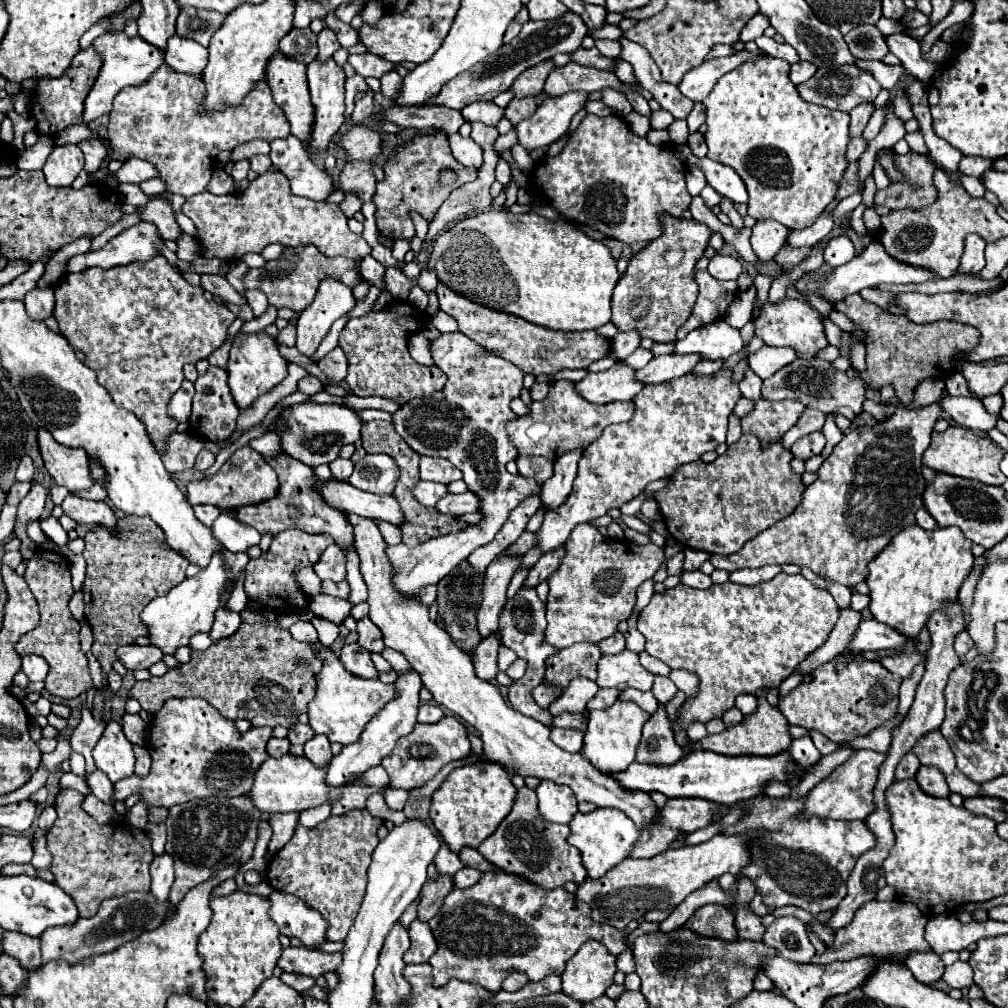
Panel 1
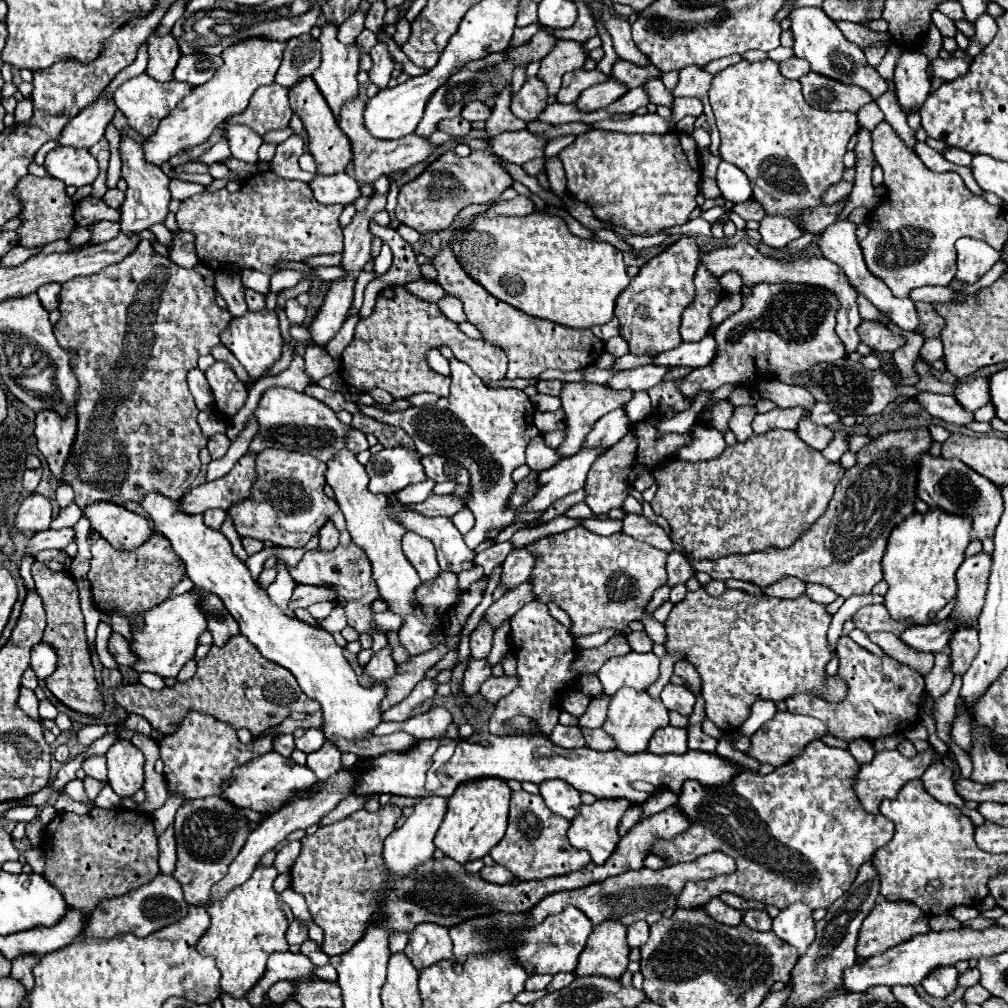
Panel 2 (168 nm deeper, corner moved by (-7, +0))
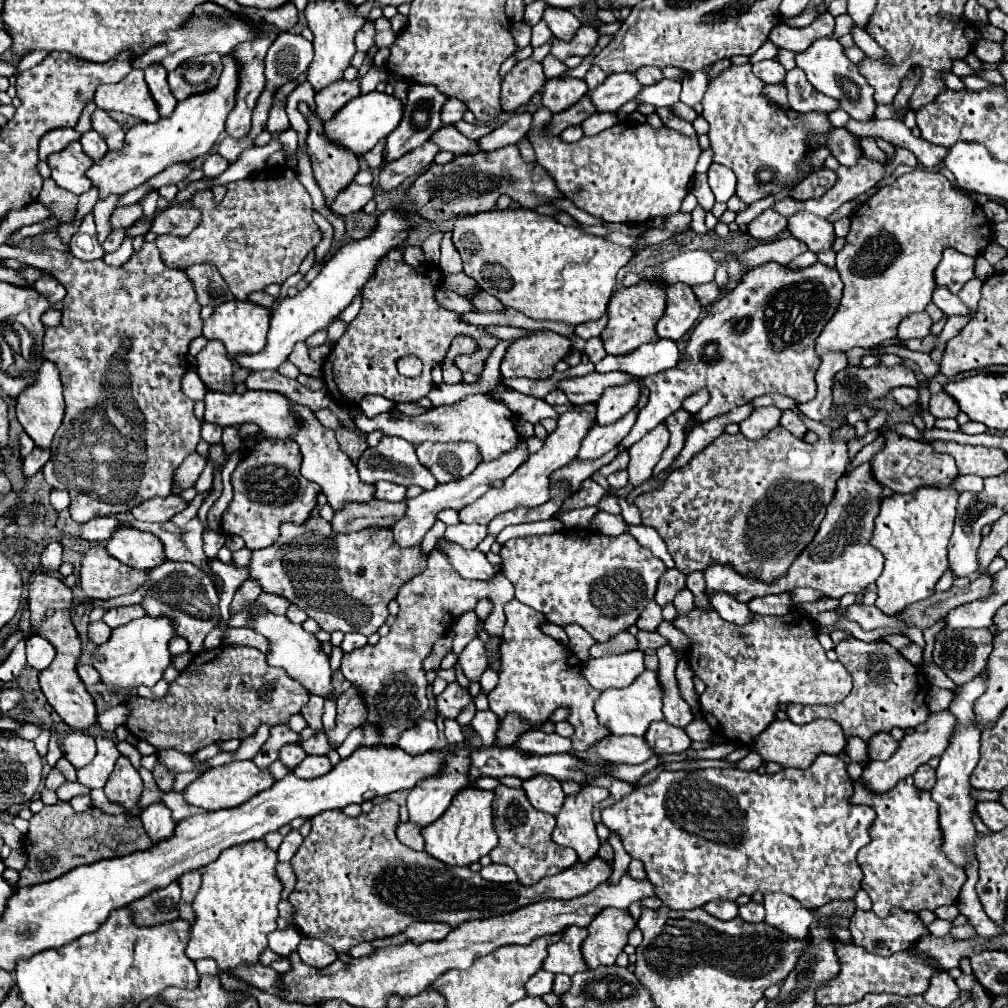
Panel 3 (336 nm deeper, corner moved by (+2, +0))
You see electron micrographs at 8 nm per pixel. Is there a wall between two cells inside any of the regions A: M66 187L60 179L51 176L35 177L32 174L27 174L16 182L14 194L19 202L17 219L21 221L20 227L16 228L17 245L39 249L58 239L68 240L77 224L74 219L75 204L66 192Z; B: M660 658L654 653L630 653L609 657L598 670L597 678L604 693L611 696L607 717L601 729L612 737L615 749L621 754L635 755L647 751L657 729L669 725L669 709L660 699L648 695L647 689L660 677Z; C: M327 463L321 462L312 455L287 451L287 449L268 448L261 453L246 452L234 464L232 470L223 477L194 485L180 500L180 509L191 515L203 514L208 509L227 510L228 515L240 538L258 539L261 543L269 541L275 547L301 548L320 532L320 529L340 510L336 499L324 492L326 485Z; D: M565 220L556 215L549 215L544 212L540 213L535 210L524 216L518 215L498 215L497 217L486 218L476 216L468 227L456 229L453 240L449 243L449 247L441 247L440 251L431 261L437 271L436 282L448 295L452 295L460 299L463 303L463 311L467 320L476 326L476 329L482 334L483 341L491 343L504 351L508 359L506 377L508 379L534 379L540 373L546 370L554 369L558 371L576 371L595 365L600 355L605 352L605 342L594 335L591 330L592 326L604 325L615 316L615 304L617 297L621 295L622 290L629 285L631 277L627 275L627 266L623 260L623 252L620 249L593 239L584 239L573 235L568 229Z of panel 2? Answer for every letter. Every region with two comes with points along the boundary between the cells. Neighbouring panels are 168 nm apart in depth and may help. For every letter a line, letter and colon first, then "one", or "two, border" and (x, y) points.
A: one
B: two, border (646, 691), (623, 687), (611, 696)
C: two, border (257, 454), (255, 457), (256, 480), (250, 488), (250, 495), (236, 502), (229, 511)
D: two, border (449, 246), (461, 268), (493, 296), (539, 318), (573, 328), (590, 328)

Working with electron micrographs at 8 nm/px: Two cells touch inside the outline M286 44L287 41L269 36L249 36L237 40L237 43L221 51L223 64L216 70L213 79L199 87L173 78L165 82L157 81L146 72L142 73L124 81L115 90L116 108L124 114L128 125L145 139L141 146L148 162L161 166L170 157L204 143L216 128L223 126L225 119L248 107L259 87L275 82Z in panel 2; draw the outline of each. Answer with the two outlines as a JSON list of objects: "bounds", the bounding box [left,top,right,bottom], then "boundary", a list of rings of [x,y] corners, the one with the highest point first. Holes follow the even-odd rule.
[{"bounds":[141,36,287,166],"boundary":[[[249,36],[237,40],[237,43],[221,51],[223,64],[216,70],[213,79],[194,87],[175,110],[172,110],[172,114],[160,121],[154,135],[141,144],[148,162],[161,166],[170,157],[204,143],[216,128],[223,126],[225,119],[244,111],[259,87],[275,82],[286,44],[287,41],[272,39],[269,36]]]},{"bounds":[113,72,194,139],"boundary":[[[145,72],[133,79],[124,81],[113,95],[116,108],[124,114],[128,125],[136,130],[143,139],[148,139],[151,138],[151,135],[154,135],[160,121],[171,115],[172,110],[175,110],[175,107],[192,90],[194,90],[192,84],[176,81],[173,78],[165,82],[157,81]]]}]

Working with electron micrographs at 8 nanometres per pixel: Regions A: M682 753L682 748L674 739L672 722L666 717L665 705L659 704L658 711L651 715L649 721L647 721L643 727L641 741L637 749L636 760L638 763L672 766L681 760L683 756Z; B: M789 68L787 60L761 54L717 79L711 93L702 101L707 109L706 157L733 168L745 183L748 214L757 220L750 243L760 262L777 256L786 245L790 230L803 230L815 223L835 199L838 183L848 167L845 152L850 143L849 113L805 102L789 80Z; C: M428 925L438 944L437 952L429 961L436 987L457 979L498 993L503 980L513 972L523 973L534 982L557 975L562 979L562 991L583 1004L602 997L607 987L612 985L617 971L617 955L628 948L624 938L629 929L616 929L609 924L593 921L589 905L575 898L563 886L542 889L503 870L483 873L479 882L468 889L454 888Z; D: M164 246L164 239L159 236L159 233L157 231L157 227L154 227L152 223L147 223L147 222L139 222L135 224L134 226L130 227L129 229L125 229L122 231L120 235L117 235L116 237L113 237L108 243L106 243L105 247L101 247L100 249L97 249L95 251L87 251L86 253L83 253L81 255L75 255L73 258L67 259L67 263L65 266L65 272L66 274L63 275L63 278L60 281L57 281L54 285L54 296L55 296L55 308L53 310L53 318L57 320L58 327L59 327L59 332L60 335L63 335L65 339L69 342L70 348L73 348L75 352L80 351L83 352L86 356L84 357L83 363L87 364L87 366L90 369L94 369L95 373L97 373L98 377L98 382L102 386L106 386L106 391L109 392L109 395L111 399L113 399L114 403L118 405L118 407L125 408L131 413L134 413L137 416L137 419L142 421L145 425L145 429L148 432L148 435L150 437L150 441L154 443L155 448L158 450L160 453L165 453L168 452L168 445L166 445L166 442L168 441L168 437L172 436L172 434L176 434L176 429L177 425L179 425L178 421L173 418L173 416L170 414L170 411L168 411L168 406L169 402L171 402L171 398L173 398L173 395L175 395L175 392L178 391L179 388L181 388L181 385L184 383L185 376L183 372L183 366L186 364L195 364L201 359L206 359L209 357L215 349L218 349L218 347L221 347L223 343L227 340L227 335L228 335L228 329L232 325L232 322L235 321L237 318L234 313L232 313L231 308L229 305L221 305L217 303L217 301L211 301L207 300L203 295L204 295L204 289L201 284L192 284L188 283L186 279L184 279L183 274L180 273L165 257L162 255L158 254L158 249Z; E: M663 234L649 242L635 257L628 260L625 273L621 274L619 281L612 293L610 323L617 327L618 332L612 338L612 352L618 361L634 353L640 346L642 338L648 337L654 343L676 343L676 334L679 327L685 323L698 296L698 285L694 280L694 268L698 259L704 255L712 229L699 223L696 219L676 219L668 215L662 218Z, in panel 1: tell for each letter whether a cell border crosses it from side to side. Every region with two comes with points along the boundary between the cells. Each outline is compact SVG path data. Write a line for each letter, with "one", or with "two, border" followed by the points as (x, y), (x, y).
A: one
B: two, border (757, 220), (774, 219), (781, 222), (789, 230)
C: two, border (616, 957), (600, 941), (595, 938), (589, 939), (568, 959), (560, 976)
D: two, border (157, 253), (146, 261), (132, 261), (110, 268), (91, 266), (78, 272), (66, 272)
E: two, border (618, 332), (633, 329), (642, 337)

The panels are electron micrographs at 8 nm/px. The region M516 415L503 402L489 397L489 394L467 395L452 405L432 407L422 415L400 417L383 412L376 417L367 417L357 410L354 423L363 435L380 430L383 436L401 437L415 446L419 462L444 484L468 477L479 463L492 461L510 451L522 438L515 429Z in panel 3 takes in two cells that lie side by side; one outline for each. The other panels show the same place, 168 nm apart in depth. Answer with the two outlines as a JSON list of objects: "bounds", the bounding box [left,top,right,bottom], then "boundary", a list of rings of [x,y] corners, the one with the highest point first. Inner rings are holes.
[{"bounds":[353,394,522,461],"boundary":[[[473,394],[452,405],[433,406],[418,416],[402,414],[396,417],[390,415],[390,412],[383,412],[369,418],[357,410],[357,417],[353,420],[363,435],[380,430],[383,436],[401,437],[414,446],[424,441],[476,443],[483,461],[492,461],[520,443],[522,437],[515,429],[516,419],[516,415],[503,402],[492,399],[489,394]]]},{"bounds":[415,441,483,484],"boundary":[[[424,441],[415,446],[415,451],[419,462],[440,484],[468,477],[483,462],[478,445],[472,442]]]}]

